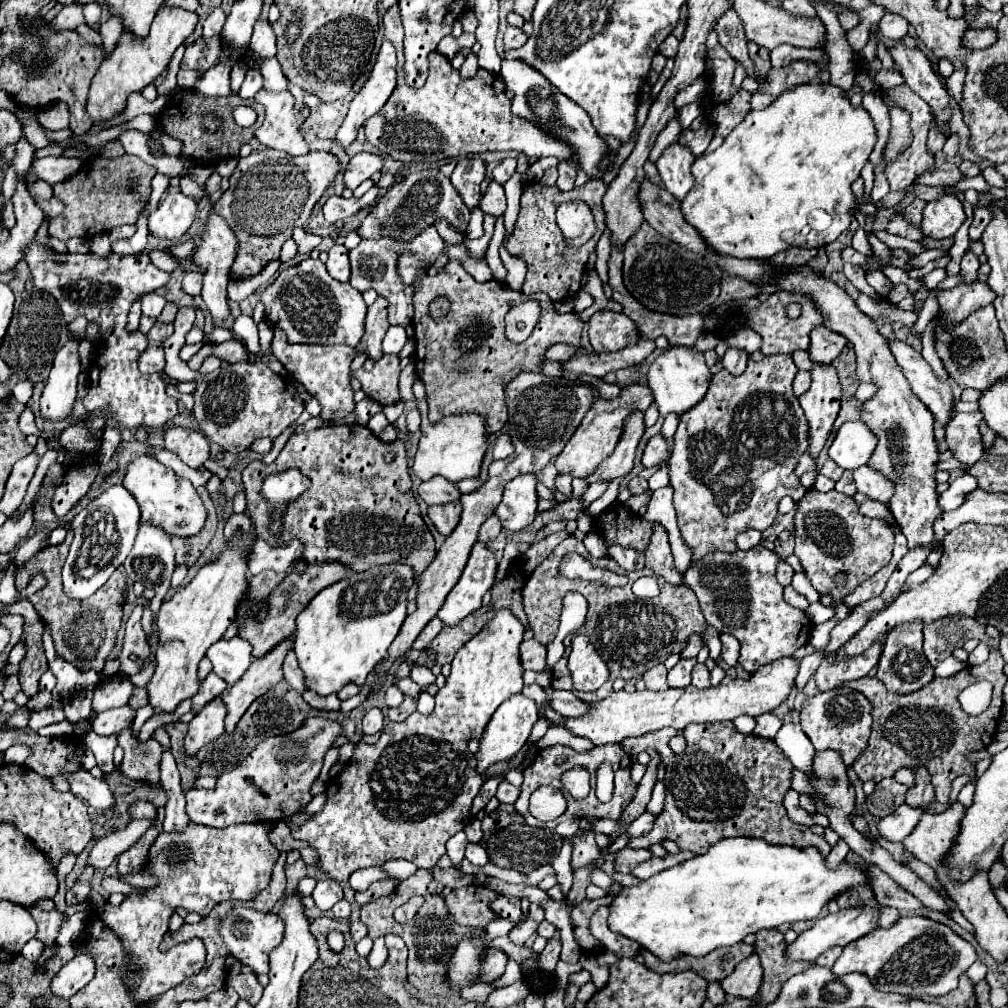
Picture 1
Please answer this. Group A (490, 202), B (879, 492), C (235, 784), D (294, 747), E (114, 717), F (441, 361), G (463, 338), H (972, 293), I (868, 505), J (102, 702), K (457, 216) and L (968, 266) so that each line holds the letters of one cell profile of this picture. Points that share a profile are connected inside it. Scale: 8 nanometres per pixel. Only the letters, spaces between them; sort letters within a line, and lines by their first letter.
A
B
C D
E
F G
H
I
J
K
L

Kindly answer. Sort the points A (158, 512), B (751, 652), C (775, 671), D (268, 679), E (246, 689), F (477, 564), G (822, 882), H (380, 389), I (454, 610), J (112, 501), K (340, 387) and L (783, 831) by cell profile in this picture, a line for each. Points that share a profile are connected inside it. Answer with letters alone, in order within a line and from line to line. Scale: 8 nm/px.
A
B
C
D E
F I
G
H
J
K
L

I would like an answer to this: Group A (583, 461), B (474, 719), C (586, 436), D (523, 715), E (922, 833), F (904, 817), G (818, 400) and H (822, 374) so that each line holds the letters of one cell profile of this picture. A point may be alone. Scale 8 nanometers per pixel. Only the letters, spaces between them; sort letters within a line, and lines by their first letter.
A C
B
D
E
F
G H

